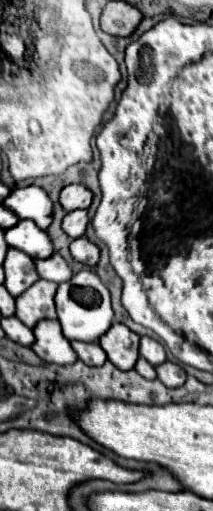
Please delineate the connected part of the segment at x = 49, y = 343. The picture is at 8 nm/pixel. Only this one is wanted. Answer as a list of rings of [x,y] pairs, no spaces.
[[[40,320],[34,328],[34,336],[36,336],[36,342],[32,344],[32,350],[44,362],[60,364],[60,366],[76,362],[78,356],[72,350],[66,336],[62,334],[58,320]]]

